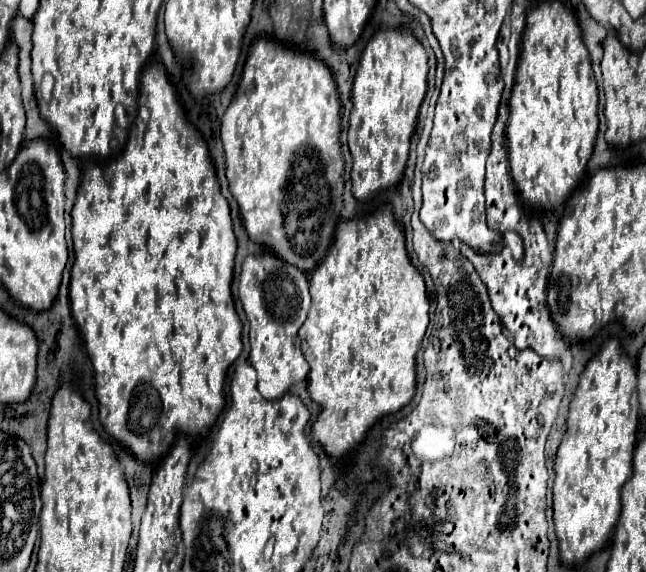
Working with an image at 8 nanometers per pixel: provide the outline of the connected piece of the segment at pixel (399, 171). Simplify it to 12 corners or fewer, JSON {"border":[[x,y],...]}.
{"border":[[402,29],[366,45],[348,145],[358,201],[404,177],[428,57]]}

